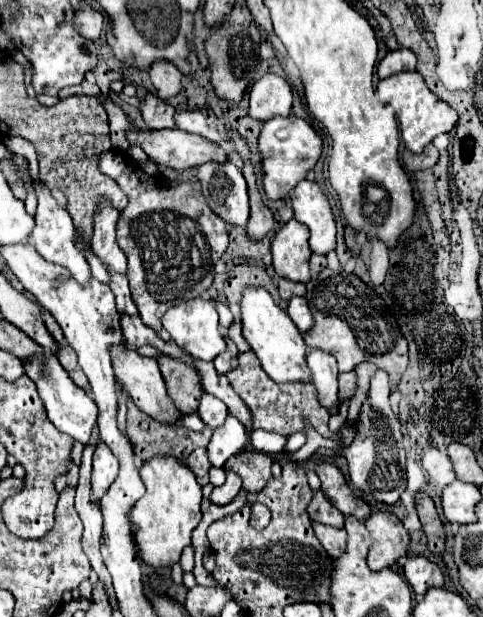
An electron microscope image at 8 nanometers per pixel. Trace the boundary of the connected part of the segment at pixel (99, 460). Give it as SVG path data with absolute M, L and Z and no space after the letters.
M98 442L94 450L94 468L92 468L92 502L102 500L102 496L108 492L116 476L118 476L118 460L104 442Z

